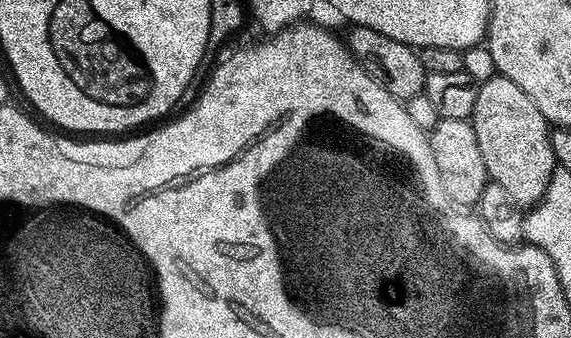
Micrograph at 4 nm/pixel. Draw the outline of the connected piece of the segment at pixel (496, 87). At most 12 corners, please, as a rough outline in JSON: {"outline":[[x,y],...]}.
{"outline":[[511,78],[479,85],[483,166],[522,209],[555,171],[551,125]]}

